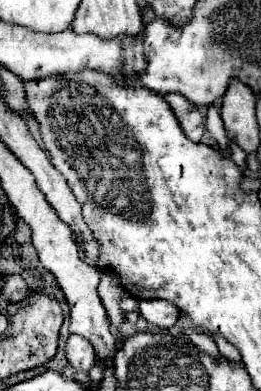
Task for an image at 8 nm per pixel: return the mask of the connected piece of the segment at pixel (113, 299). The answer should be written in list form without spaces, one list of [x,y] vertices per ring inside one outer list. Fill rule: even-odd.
[[[102,273],[100,285],[98,285],[98,293],[100,293],[102,305],[104,305],[106,313],[108,313],[110,323],[116,325],[116,327],[120,327],[122,321],[124,321],[124,315],[120,311],[118,301],[124,295],[124,289],[120,285],[116,285],[116,283],[120,283],[120,281],[118,281],[118,277],[114,273]]]

